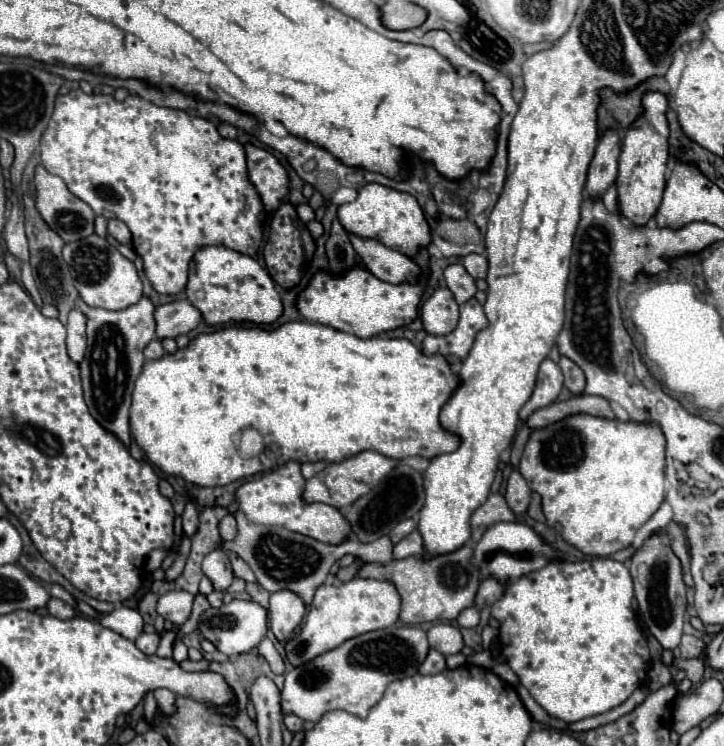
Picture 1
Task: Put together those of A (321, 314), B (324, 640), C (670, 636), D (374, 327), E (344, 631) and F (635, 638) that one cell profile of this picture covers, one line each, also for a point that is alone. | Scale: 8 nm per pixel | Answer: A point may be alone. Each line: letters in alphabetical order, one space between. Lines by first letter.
A D
B E
C
F

